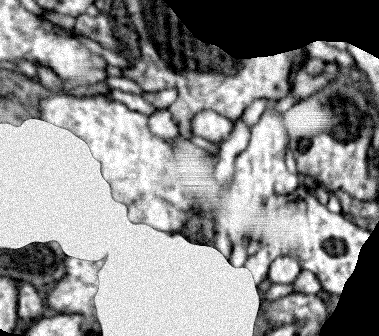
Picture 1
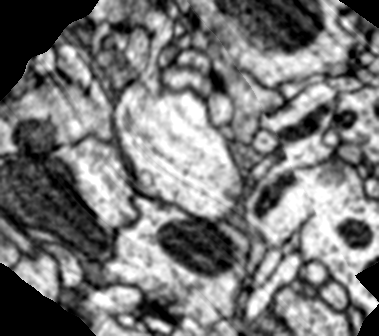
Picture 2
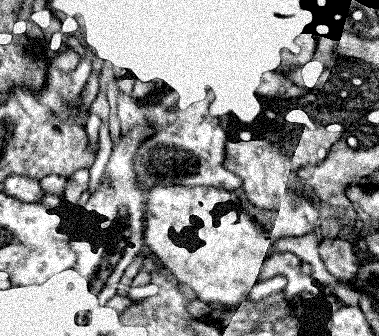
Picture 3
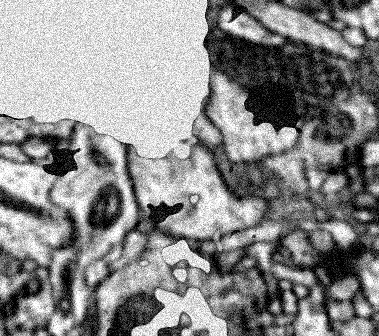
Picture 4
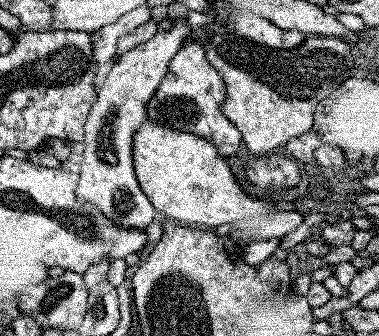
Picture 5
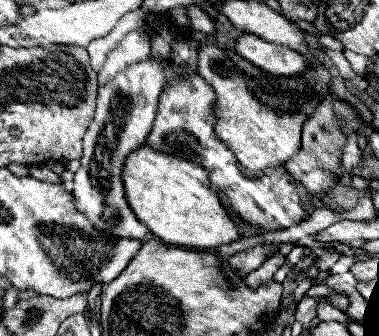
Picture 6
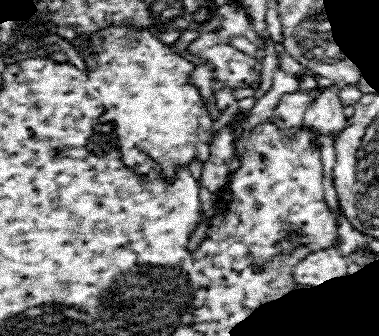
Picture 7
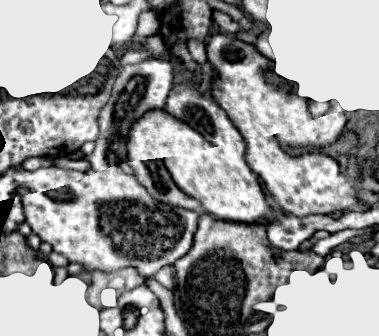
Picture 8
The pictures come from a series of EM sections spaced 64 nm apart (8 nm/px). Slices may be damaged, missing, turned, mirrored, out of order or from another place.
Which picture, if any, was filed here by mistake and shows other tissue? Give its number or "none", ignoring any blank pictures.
7

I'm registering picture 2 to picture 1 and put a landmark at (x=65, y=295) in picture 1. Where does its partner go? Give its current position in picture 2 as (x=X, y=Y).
(x=108, y=270)

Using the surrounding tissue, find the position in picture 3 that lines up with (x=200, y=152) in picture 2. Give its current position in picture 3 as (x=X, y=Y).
(x=197, y=258)

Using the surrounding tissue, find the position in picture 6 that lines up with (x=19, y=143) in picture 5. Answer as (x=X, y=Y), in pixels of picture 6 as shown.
(x=16, y=153)

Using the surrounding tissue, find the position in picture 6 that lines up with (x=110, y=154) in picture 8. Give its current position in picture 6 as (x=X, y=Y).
(x=97, y=177)

